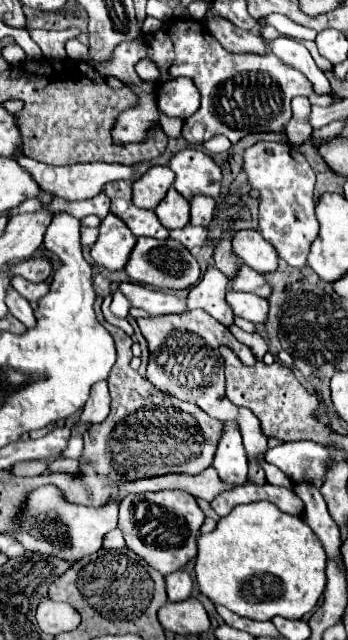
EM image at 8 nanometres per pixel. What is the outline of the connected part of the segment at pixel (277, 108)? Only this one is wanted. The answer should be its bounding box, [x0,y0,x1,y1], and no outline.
[94,19,314,145]

